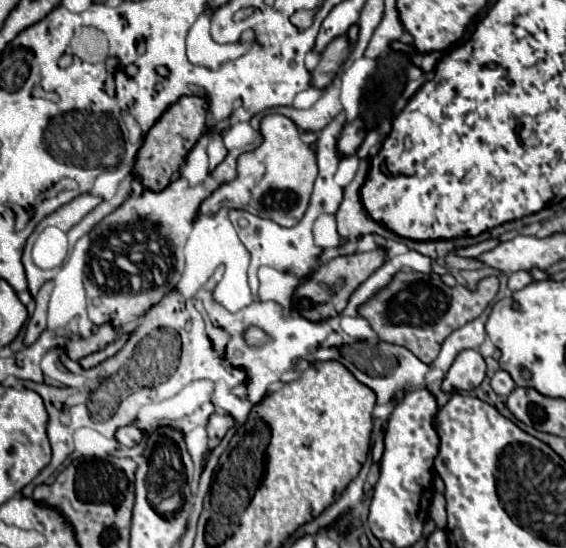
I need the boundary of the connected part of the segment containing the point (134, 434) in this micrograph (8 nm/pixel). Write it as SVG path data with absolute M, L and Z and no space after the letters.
M125 426L125 428L117 430L117 440L119 440L119 444L131 448L143 440L143 432L135 426Z

